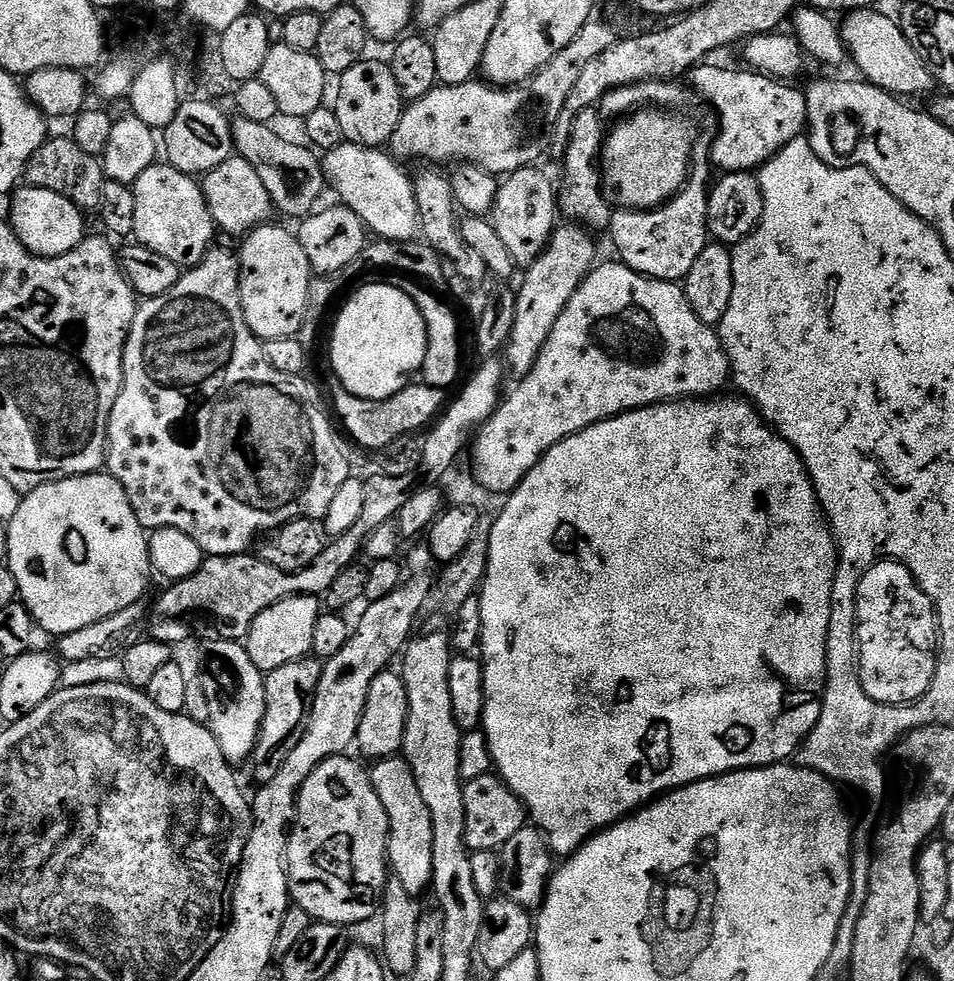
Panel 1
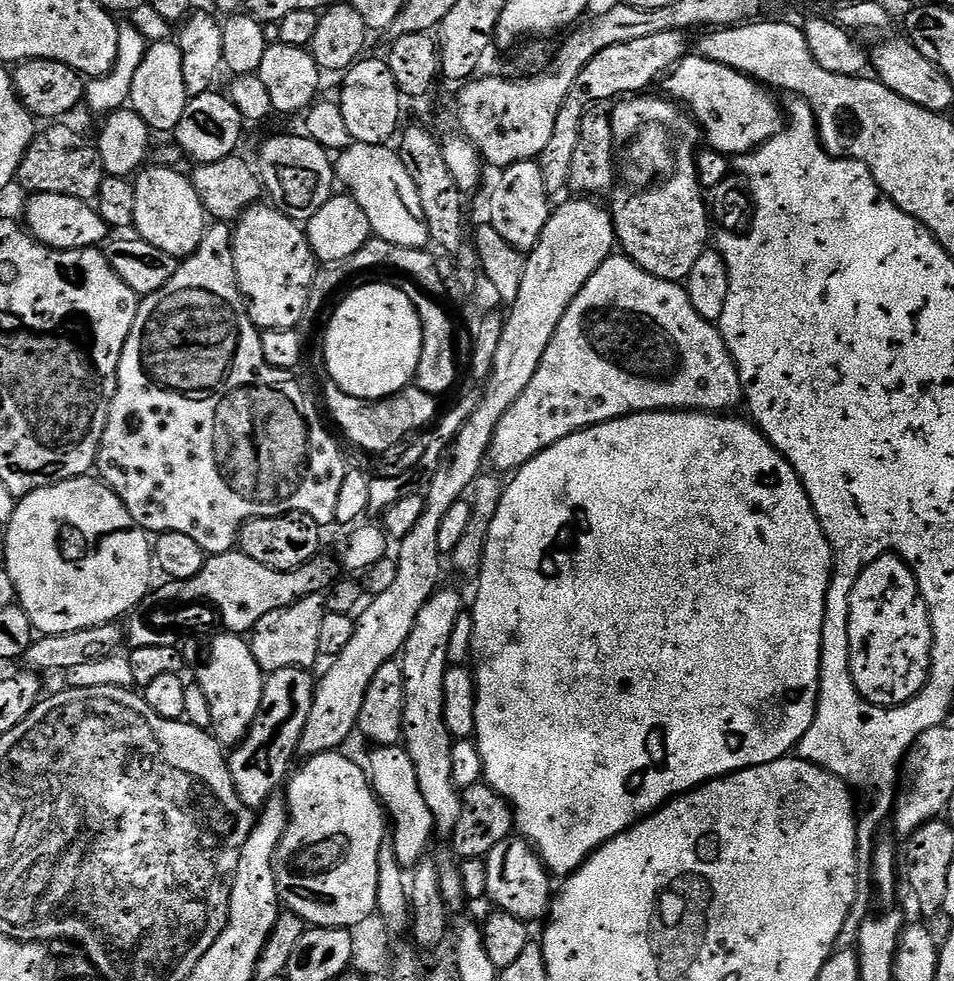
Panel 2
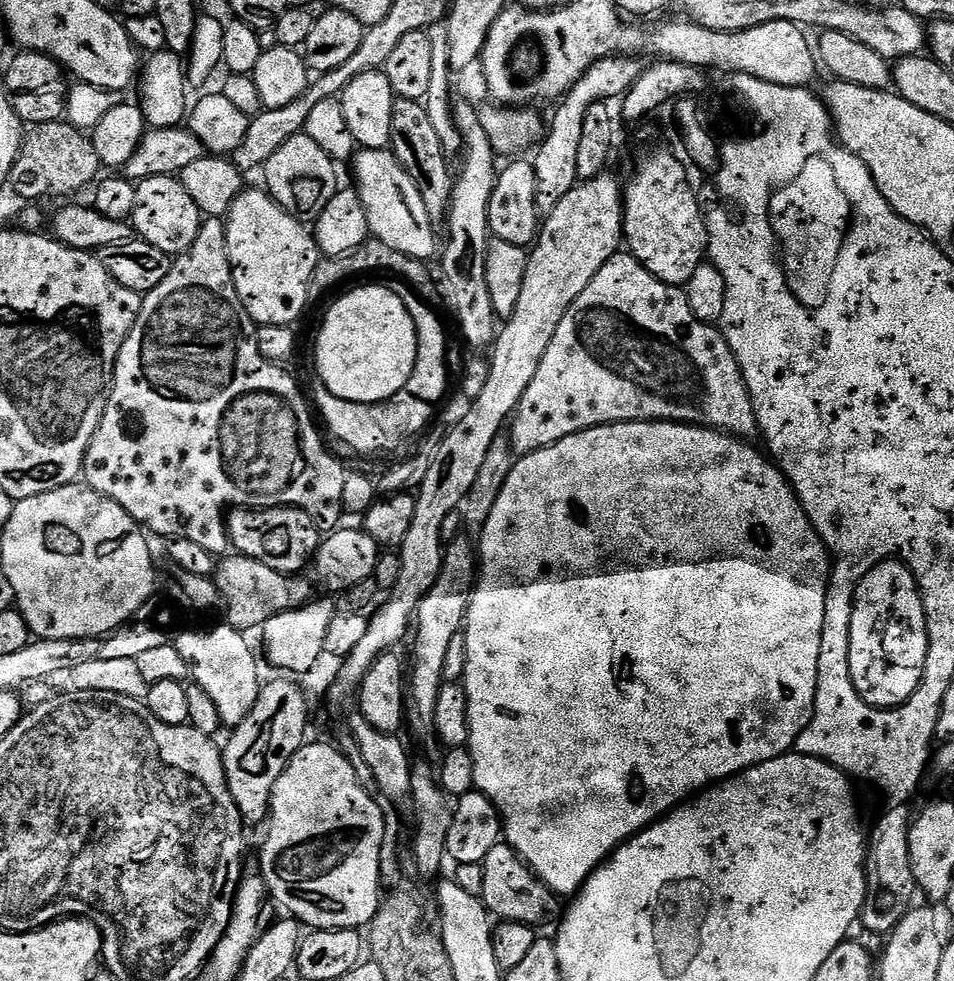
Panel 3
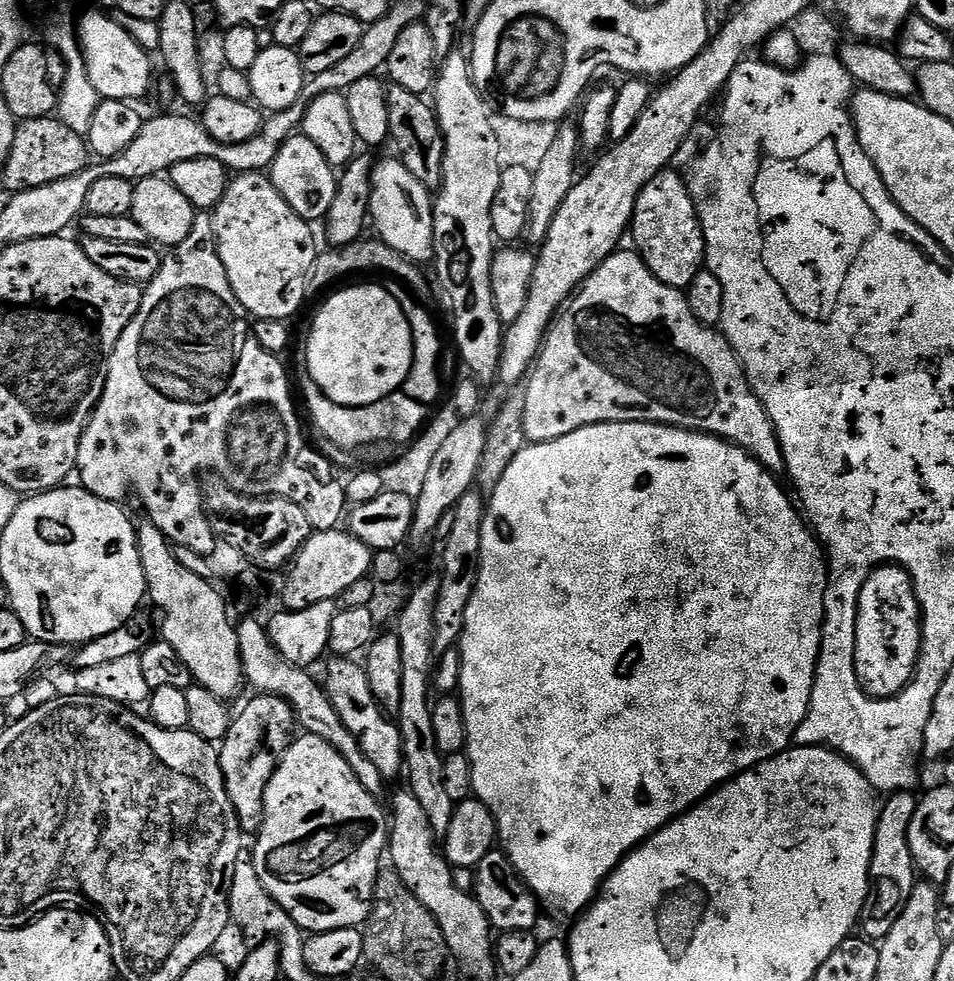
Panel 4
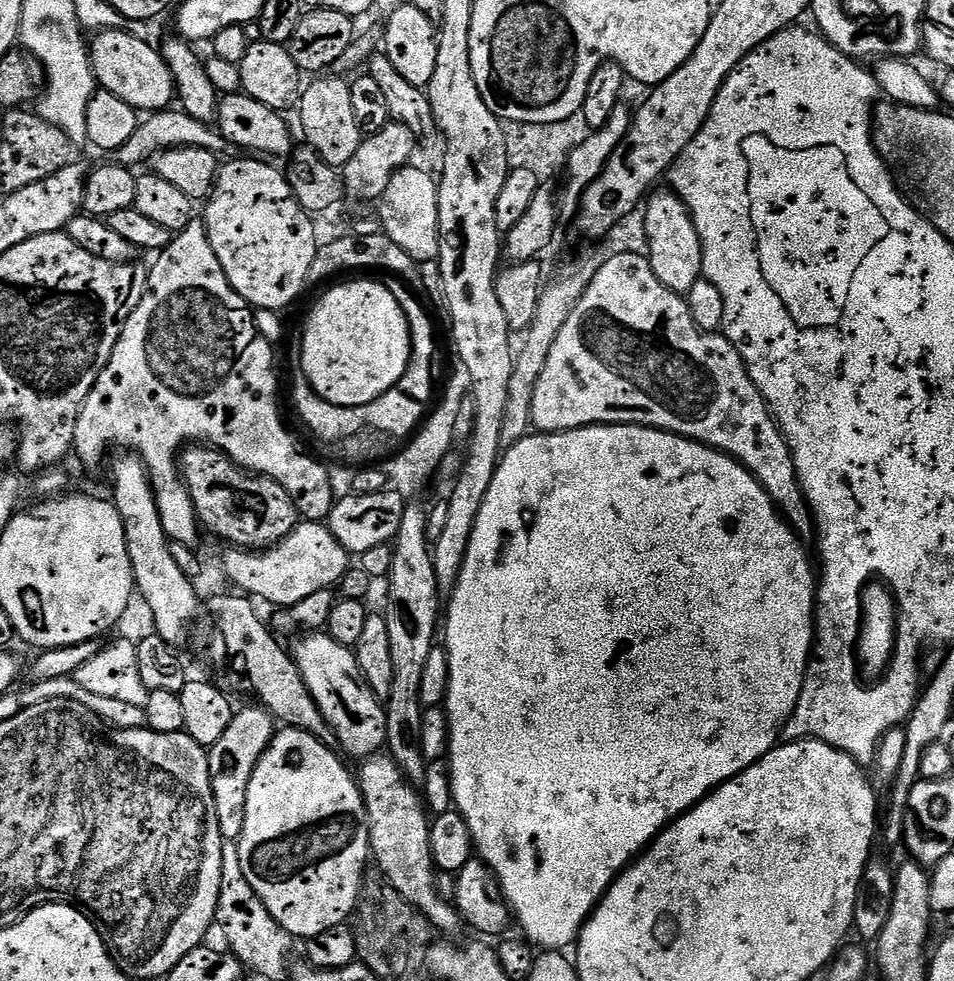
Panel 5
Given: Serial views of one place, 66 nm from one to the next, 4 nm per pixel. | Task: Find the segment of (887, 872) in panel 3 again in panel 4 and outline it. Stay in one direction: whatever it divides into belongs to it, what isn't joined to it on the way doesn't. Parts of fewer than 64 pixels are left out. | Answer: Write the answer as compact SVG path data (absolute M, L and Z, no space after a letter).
M911 791L895 792L887 800L889 801L885 806L883 803L877 817L874 850L871 852L869 894L863 904L858 925L863 937L873 942L884 940L901 917L902 910L918 882L908 838L917 797Z

